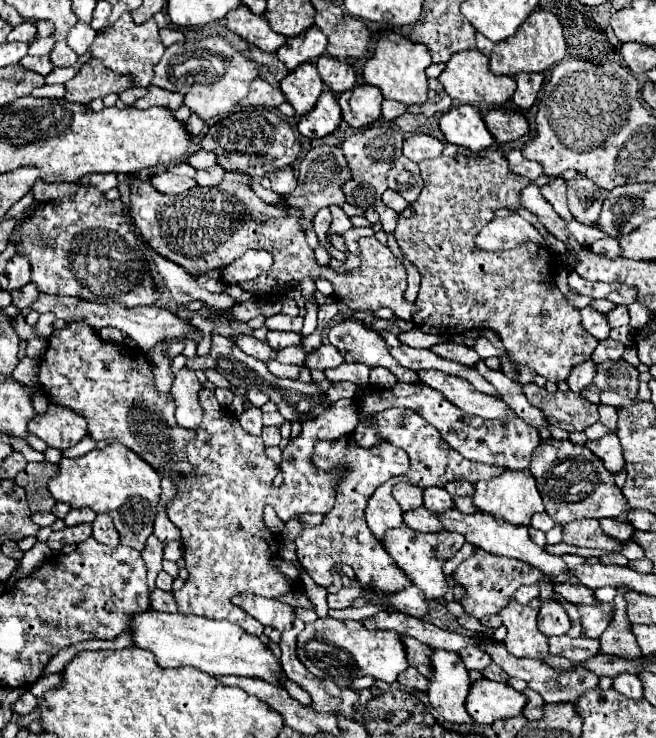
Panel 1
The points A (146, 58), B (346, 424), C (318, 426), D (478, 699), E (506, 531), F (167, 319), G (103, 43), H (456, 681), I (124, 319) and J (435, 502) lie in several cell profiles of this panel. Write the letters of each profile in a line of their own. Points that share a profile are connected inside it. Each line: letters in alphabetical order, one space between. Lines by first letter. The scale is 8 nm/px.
A G
B C
D
E
F I
H
J

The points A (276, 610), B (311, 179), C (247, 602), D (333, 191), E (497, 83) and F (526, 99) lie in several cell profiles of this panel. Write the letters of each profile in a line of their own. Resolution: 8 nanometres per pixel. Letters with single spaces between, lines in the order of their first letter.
A C
B D
E
F

